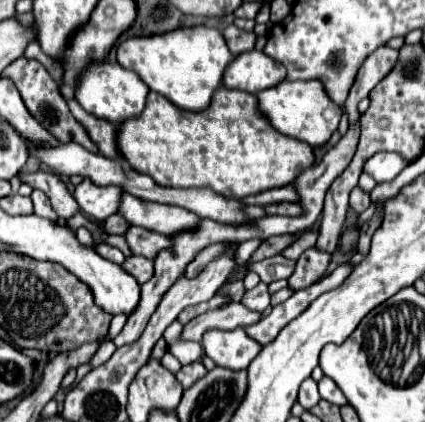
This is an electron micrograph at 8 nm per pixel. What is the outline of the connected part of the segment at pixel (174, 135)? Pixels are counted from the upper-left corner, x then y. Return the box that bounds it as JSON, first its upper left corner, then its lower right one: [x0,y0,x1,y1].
[119,87,315,201]

